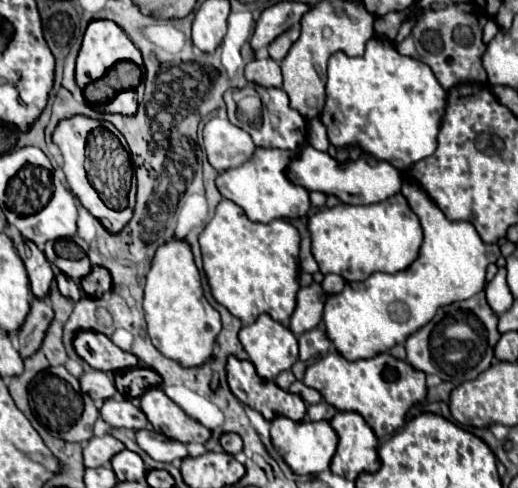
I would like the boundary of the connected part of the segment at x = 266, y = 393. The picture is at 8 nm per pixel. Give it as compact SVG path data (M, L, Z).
M228 357L228 385L242 403L246 403L250 409L258 411L268 421L272 421L274 417L280 417L280 415L288 417L292 421L302 421L306 415L306 405L298 395L282 391L274 381L266 381L266 379L258 377L258 373L250 361L240 361L236 357Z

